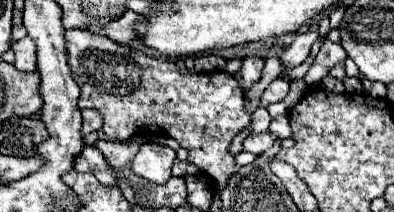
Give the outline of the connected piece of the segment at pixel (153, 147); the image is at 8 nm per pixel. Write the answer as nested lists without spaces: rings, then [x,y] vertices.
[[[144,143],[138,151],[138,155],[132,159],[130,169],[134,171],[134,175],[162,185],[172,177],[172,163],[174,163],[176,151],[166,147],[166,145],[158,145],[158,143]]]

